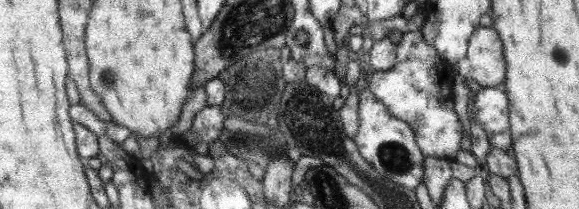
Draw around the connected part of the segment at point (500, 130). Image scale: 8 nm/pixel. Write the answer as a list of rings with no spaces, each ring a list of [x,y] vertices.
[[[483,87],[473,101],[473,118],[483,124],[483,131],[495,148],[507,150],[512,146],[509,101],[501,87]]]

